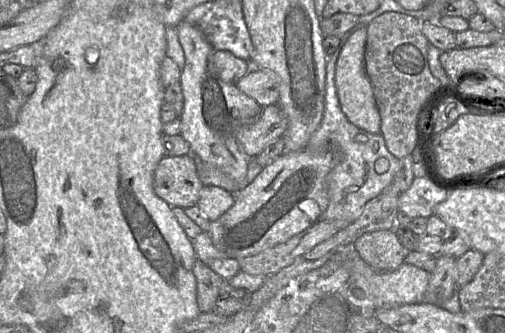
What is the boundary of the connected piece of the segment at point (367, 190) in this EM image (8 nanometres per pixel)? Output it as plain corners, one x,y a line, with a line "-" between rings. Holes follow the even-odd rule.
354,29
346,32
341,37
335,53
327,57
324,113
319,127
305,147
308,151
327,150
336,155
335,164
327,179
329,205
320,220
344,220
348,222
348,225
359,218
369,200
377,197
390,185
400,167
400,160
389,152
381,134
372,134
356,127
341,110
335,86
335,69
341,50
353,32
-
381,157
389,161
389,169
383,174
378,174
374,164

